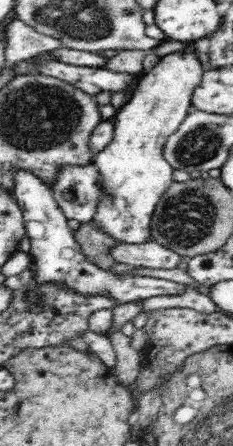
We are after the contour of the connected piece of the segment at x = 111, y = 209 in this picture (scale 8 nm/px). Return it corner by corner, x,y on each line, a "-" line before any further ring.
185,43
184,45
185,50
171,52
161,57
153,68
144,72
143,77
135,84
133,93
129,94
126,103
111,119
114,134
109,146
104,152
94,156
93,163
101,171
105,196
101,198
101,204
93,219
99,221
101,229
105,229
109,235
119,239
121,243
137,244
150,240
150,224
155,207
172,182
173,168
163,157
163,145
167,137
179,128
190,112
193,92
201,83
204,73
196,44

